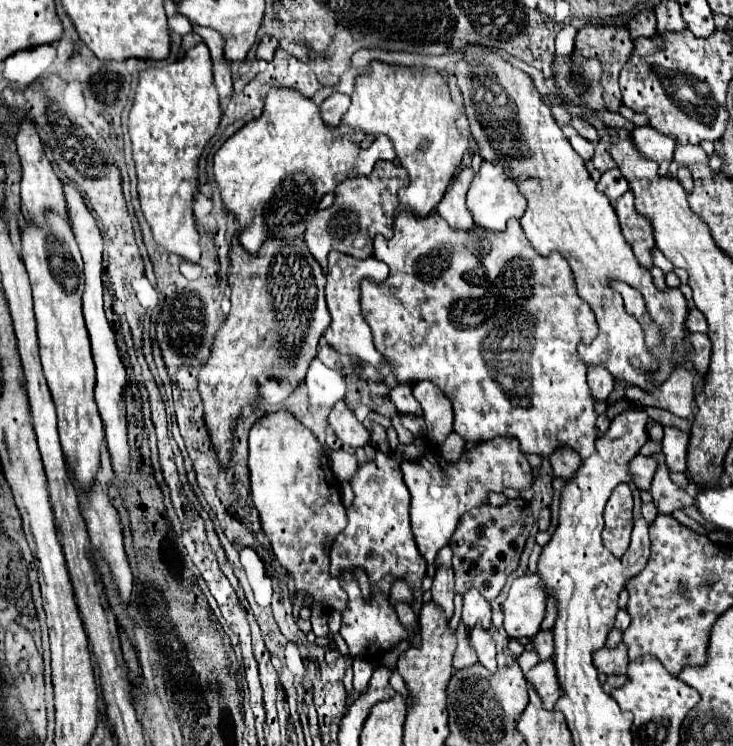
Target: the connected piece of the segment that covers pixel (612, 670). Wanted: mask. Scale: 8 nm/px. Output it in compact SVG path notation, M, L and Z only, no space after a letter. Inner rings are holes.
M621 641L617 647L601 647L593 653L593 663L599 673L605 675L621 675L627 671L629 659L627 659L627 645Z

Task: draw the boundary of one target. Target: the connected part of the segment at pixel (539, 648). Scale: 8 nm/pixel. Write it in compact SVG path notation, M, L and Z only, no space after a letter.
M539 631L531 643L533 643L533 651L537 651L541 661L545 661L547 657L549 659L553 657L553 635L551 635L551 631Z

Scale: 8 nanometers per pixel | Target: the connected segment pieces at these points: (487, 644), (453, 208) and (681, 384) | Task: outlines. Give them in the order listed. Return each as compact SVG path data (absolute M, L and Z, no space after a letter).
M477 627L475 631L471 631L471 645L477 653L479 663L483 663L483 667L487 667L491 673L497 671L497 663L495 663L495 641L489 635L489 631Z
M465 167L461 169L453 183L449 185L445 197L441 199L441 203L437 205L437 213L449 223L449 227L453 229L463 229L463 231L469 231L473 225L473 219L471 219L471 213L467 211L465 207L465 195L467 195L467 189L469 189L469 183L473 179L473 169L471 167Z
M679 365L679 369L673 371L673 375L659 387L657 391L647 393L637 387L627 385L625 387L625 399L639 403L639 405L649 405L649 407L663 407L683 419L691 419L693 413L693 387L695 387L695 375Z

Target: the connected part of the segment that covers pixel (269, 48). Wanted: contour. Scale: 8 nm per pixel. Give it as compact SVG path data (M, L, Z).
M263 35L259 45L257 45L257 59L265 59L265 61L271 61L273 59L273 53L275 53L275 47L277 47L277 39L271 37L271 35Z

